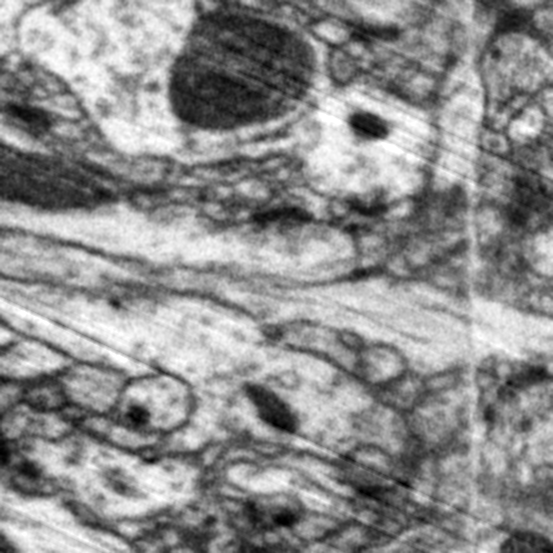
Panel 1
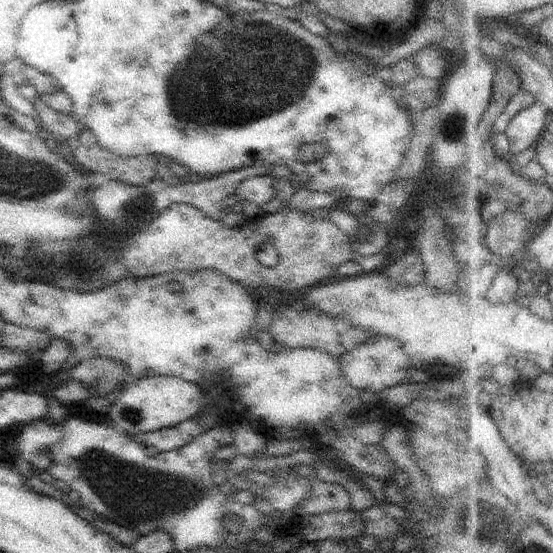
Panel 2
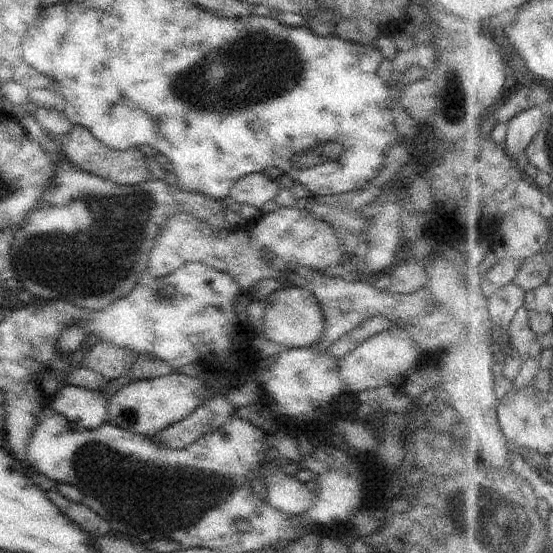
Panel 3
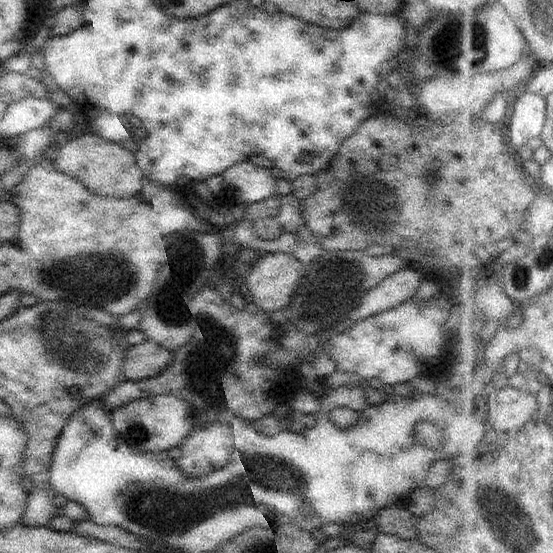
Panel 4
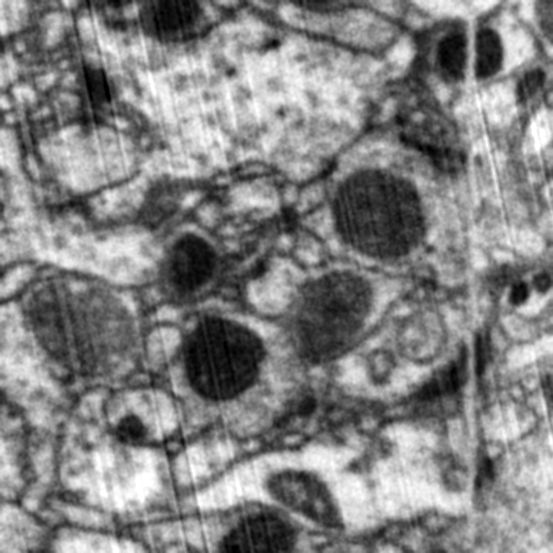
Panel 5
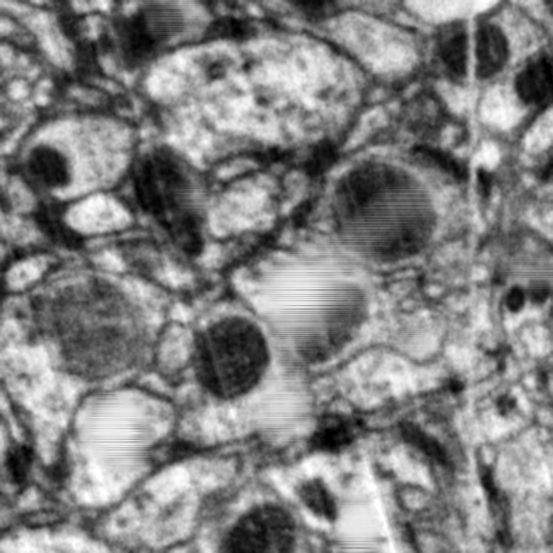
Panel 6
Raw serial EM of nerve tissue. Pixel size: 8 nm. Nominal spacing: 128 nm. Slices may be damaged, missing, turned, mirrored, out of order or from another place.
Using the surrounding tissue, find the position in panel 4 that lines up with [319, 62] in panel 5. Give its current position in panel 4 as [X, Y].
[315, 50]

